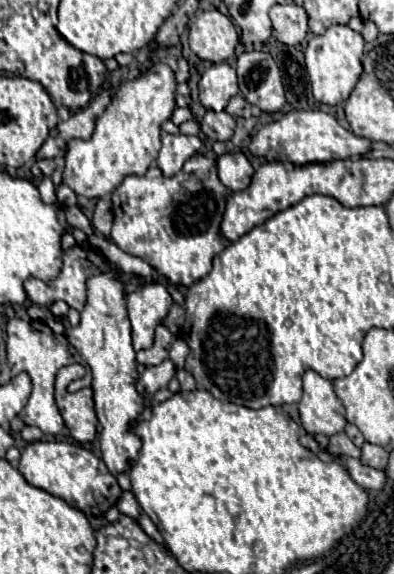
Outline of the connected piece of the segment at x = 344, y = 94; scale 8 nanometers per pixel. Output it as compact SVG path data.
M332 25L326 29L324 35L314 35L304 51L306 71L314 99L326 105L344 105L362 73L362 53L364 53L364 39L348 25Z

